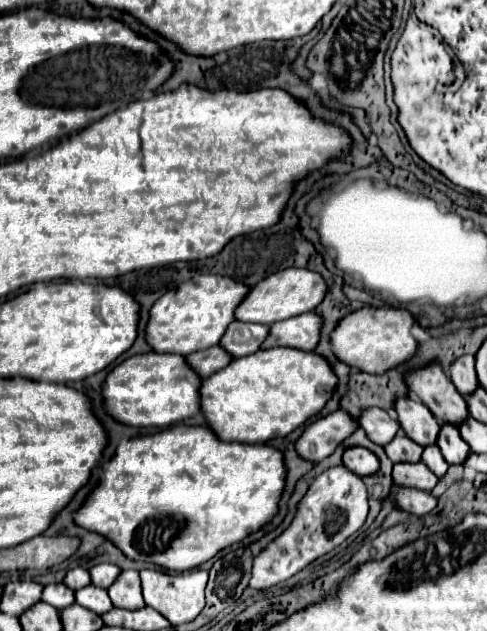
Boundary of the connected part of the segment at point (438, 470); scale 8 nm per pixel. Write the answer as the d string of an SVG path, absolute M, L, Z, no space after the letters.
M430 445L424 449L422 453L422 461L428 465L428 469L436 475L436 477L444 477L448 471L448 463L444 461L440 449L436 445Z

